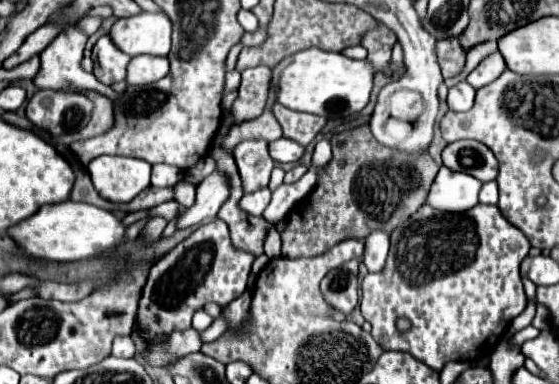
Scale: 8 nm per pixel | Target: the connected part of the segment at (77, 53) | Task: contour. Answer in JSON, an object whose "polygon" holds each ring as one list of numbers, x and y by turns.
{"polygon":[[74,23,72,27,66,27,64,31,60,31,60,35,56,35,54,43,48,45,48,47,40,53,42,69,40,69,40,73,34,77,36,87,38,87,38,89,64,89,64,87,72,85,72,87,78,87,78,89,94,89,94,91,100,91,100,93,108,95,112,101,116,101,116,99,118,99,118,93,114,93,110,87,102,85,92,73,86,73,86,71,80,67,86,39,88,39,88,35,86,35,76,23]]}

